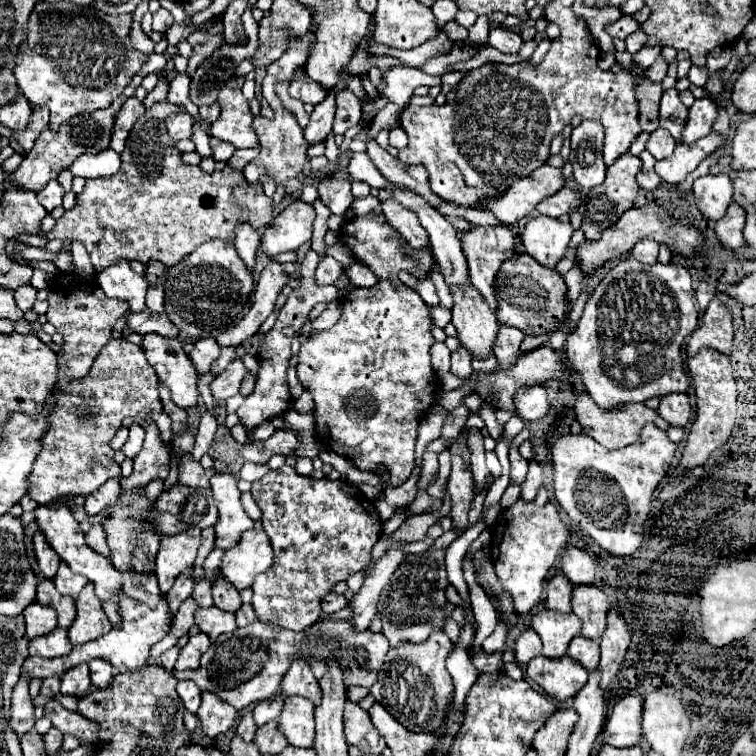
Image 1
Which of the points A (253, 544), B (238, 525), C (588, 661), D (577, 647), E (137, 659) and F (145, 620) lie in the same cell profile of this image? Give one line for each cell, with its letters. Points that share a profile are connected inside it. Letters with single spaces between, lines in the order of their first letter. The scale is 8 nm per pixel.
A
B
C D
E F

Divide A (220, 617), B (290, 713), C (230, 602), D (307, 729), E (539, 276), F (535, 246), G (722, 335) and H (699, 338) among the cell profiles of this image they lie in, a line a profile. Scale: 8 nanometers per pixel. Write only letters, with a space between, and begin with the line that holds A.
A
B D
C
E
F
G H

